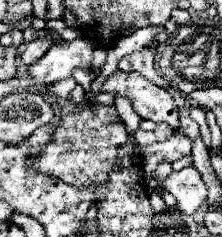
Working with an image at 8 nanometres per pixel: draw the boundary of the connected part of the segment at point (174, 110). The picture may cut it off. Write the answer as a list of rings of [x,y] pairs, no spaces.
[[[116,70],[104,82],[104,92],[126,96],[132,102],[134,110],[146,120],[166,122],[172,130],[180,128],[178,106],[174,98],[168,94],[168,90],[158,88],[156,84],[148,82],[144,76],[136,72]]]

